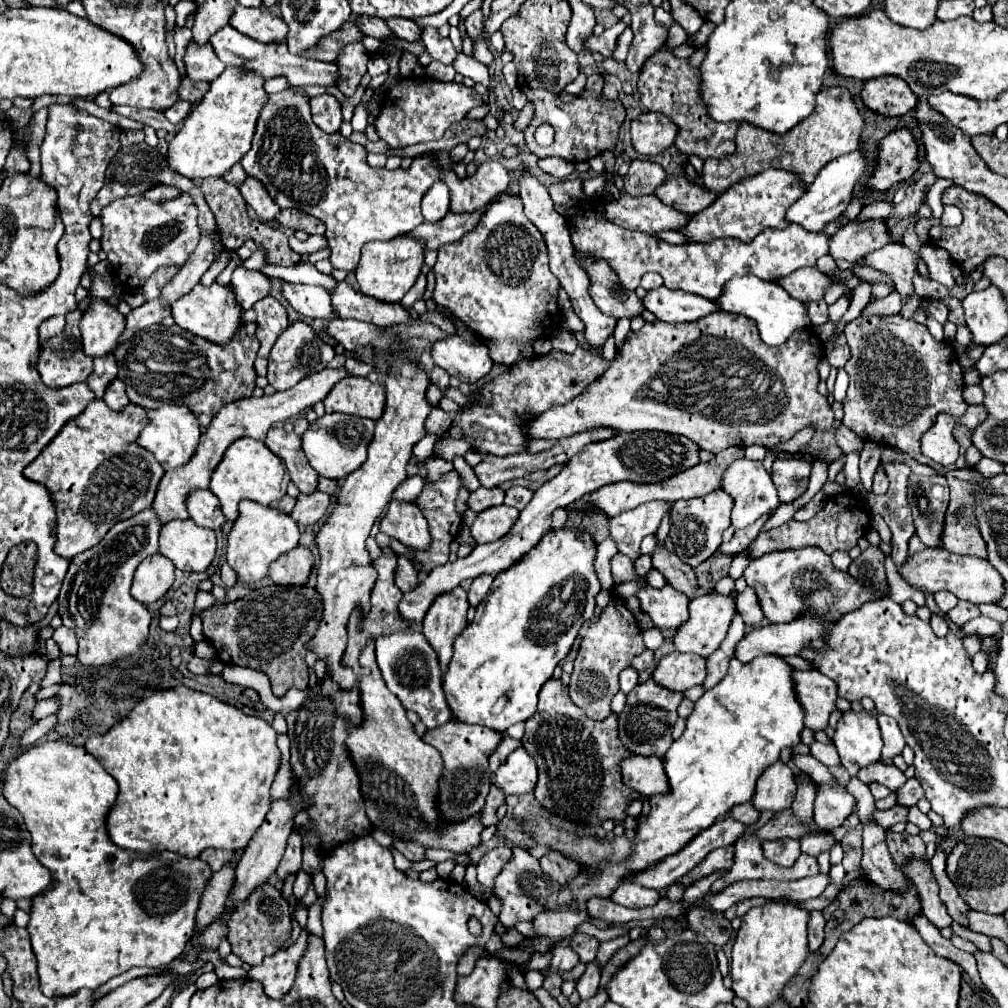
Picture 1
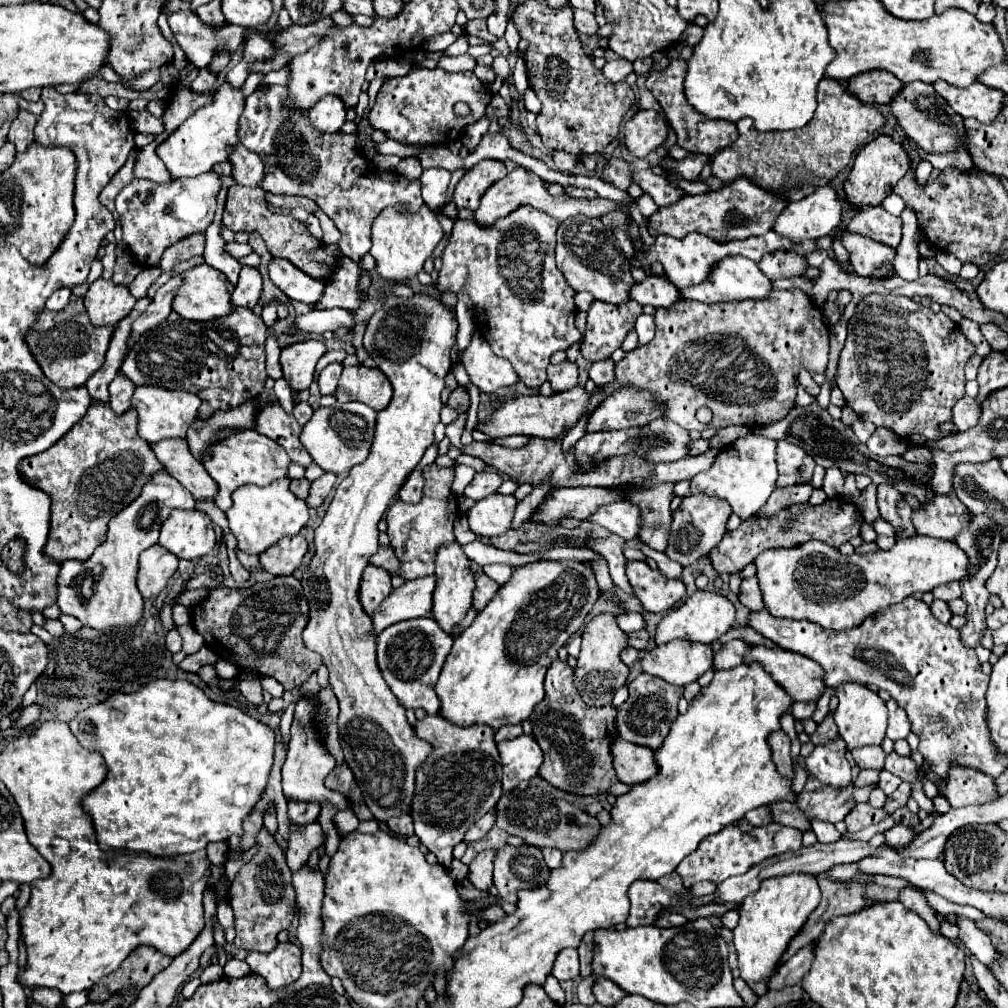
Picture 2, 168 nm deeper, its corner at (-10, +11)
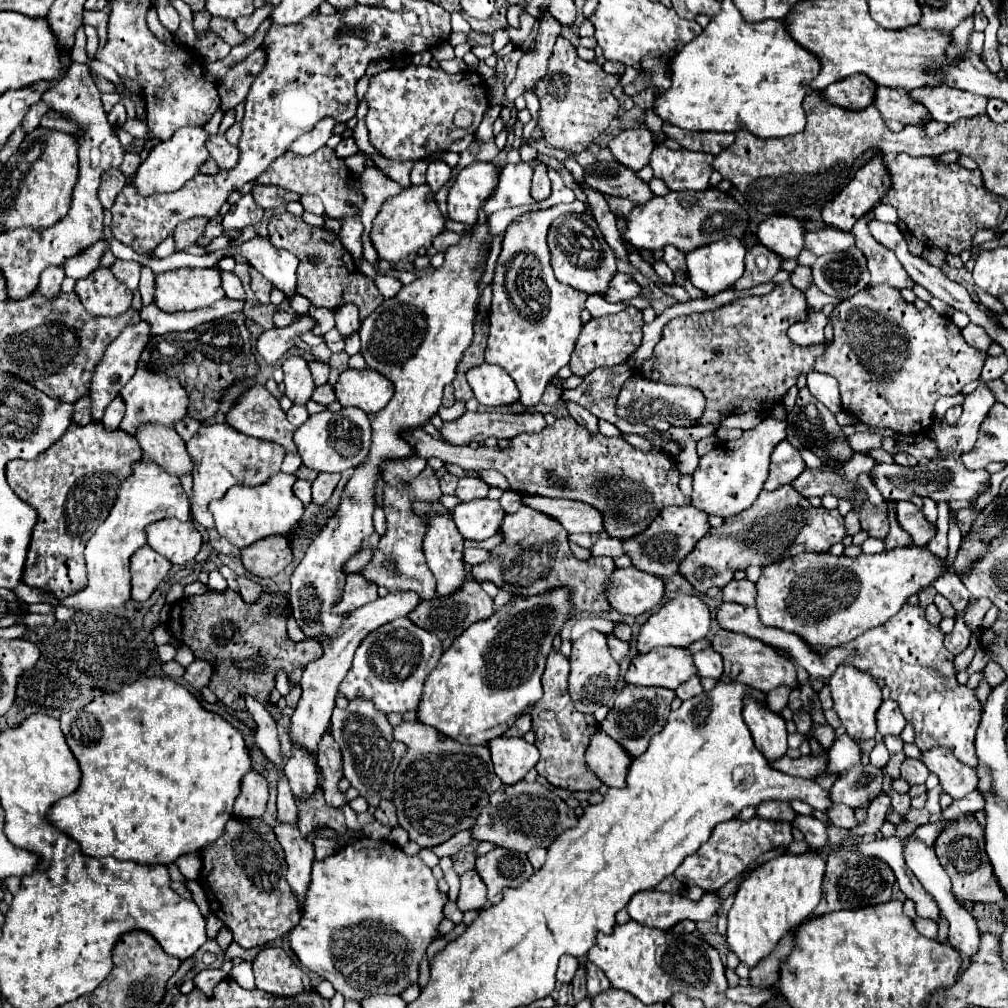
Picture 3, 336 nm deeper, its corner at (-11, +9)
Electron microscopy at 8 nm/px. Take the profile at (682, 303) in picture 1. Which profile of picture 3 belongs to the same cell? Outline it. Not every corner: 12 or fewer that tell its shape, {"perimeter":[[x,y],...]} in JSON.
{"perimeter":[[615,273],[607,295],[609,303],[621,303],[643,295],[631,275]]}

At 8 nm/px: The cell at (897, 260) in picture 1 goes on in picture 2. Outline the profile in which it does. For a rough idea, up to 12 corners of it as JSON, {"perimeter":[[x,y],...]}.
{"perimeter":[[844,231],[858,275],[870,275],[884,261],[896,259],[894,247]]}

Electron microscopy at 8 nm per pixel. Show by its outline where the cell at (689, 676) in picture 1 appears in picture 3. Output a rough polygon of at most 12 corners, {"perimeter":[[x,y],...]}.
{"perimeter":[[655,647],[631,659],[625,683],[677,689],[693,675],[687,649]]}

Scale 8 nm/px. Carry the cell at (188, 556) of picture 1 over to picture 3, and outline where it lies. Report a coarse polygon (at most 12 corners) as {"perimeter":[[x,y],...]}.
{"perimeter":[[161,519],[147,527],[147,545],[171,563],[199,553],[191,521]]}

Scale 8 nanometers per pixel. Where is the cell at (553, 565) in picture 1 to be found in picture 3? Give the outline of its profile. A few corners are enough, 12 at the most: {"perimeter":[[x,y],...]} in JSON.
{"perimeter":[[565,587],[513,597],[443,653],[417,721],[465,745],[541,699]]}

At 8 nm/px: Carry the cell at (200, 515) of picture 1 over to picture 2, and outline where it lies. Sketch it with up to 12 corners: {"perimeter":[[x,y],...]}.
{"perimeter":[[186,439],[152,445],[164,469],[196,501],[218,493],[216,481],[188,451]]}

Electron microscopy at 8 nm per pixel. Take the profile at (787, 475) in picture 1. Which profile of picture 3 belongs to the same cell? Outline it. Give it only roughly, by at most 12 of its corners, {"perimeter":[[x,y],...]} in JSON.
{"perimeter":[[791,443],[771,453],[765,489],[793,483],[805,463]]}

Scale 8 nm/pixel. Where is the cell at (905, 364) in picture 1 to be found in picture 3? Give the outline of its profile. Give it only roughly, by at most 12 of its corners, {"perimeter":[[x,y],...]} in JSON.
{"perimeter":[[885,283],[833,313],[815,371],[861,423],[919,435],[979,379],[933,307]]}

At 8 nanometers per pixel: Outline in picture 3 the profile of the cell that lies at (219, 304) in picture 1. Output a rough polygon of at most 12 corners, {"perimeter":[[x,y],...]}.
{"perimeter":[[217,267],[155,275],[155,305],[167,313],[223,297]]}

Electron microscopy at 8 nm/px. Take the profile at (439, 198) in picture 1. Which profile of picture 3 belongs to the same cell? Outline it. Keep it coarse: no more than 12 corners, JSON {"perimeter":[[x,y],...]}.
{"perimeter":[[433,161],[427,169],[427,185],[433,193],[451,177],[445,161]]}

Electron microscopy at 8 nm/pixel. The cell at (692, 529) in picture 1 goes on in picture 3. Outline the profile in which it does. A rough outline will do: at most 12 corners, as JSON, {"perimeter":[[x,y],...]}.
{"perimeter":[[693,505],[665,507],[623,541],[635,569],[665,579],[709,531]]}

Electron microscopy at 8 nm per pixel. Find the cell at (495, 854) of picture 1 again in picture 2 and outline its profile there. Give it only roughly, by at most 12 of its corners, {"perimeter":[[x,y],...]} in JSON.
{"perimeter":[[484,849],[470,863],[468,879],[482,891],[492,885],[494,851]]}

